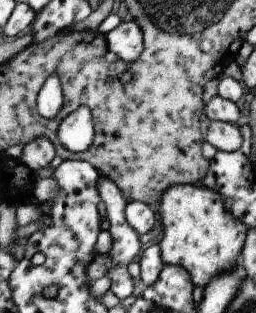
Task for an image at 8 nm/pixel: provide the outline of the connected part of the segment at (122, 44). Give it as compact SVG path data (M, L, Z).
M134 21L120 24L104 35L106 48L124 63L133 63L143 51L143 36Z

